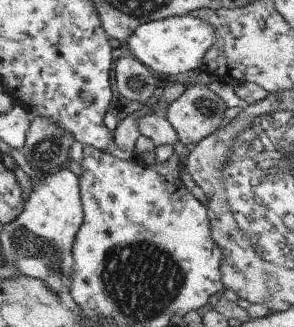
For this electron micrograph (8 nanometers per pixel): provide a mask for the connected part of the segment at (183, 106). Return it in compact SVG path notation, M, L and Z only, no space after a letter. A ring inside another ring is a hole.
M204 85L186 86L186 90L172 100L164 113L165 120L172 126L177 137L177 142L184 146L190 142L198 143L201 139L214 133L221 125L222 116L225 109L222 100L213 94Z

